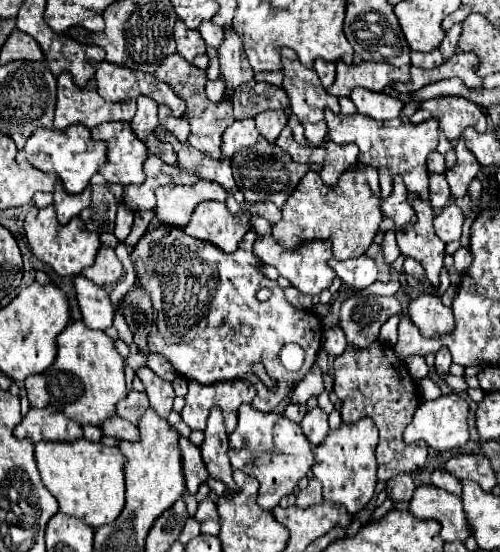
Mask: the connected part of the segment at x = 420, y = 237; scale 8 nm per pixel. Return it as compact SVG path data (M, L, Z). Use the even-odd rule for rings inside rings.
M417 196L413 200L413 208L417 222L397 230L397 246L401 254L415 258L425 268L427 280L433 284L433 288L437 288L439 270L443 268L445 258L445 242L441 242L433 230L433 206Z

